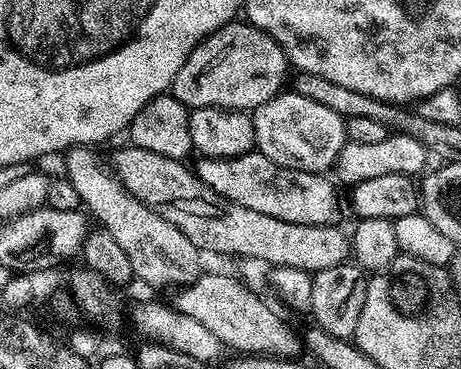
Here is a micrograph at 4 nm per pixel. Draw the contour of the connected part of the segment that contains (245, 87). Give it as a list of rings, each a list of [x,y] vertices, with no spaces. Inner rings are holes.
[[[234,19],[230,21],[229,24],[224,25],[223,27],[219,27],[219,31],[215,31],[214,33],[212,33],[211,36],[206,37],[205,40],[197,44],[197,46],[195,47],[195,51],[191,51],[191,55],[187,55],[187,63],[183,63],[183,67],[179,67],[179,75],[175,75],[171,92],[175,99],[179,99],[179,103],[183,103],[191,111],[195,109],[202,109],[203,107],[219,107],[220,109],[239,109],[242,111],[252,111],[258,109],[259,106],[262,105],[263,103],[267,103],[268,101],[270,101],[272,97],[276,97],[278,93],[282,92],[282,90],[286,88],[285,80],[288,79],[289,73],[291,77],[291,66],[289,60],[287,59],[287,55],[283,51],[283,47],[279,47],[279,43],[275,43],[275,39],[271,39],[271,35],[267,35],[264,31],[262,31],[262,29],[256,29],[255,26],[249,24],[249,22],[244,19]]]

